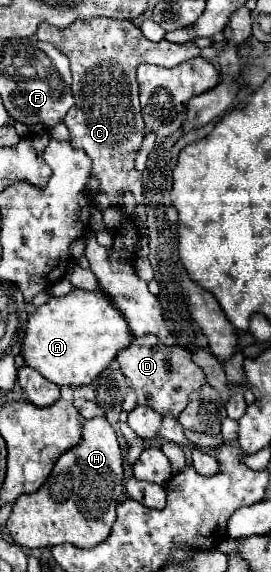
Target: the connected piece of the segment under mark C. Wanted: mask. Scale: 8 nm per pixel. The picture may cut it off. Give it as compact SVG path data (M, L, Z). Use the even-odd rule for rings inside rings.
M108 17L76 21L66 29L56 29L42 23L36 37L52 43L70 59L76 103L66 113L64 123L70 131L70 143L80 145L92 159L92 175L100 183L98 191L104 193L112 205L116 205L126 191L134 195L137 204L142 203L143 176L134 169L134 159L144 141L146 127L140 113L136 69L143 63L174 67L198 57L200 49L192 41L182 45L170 41L148 41L132 21Z

